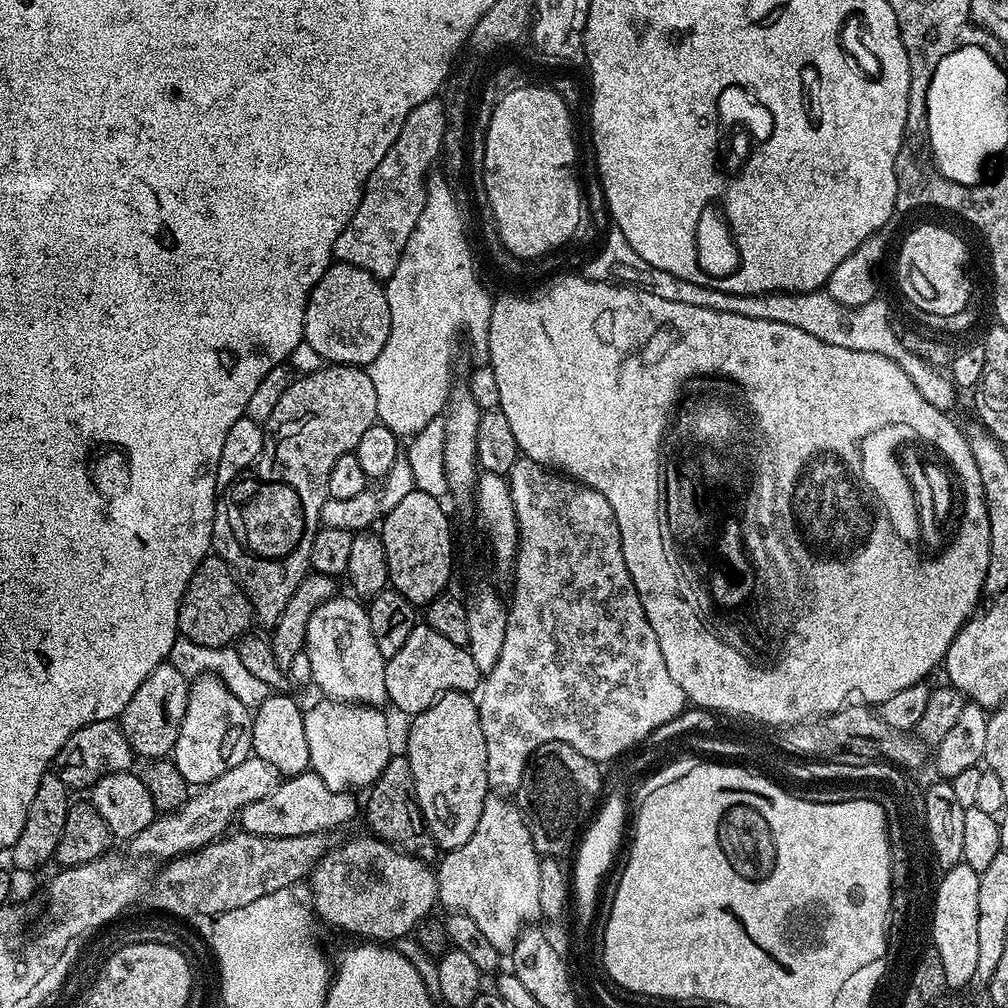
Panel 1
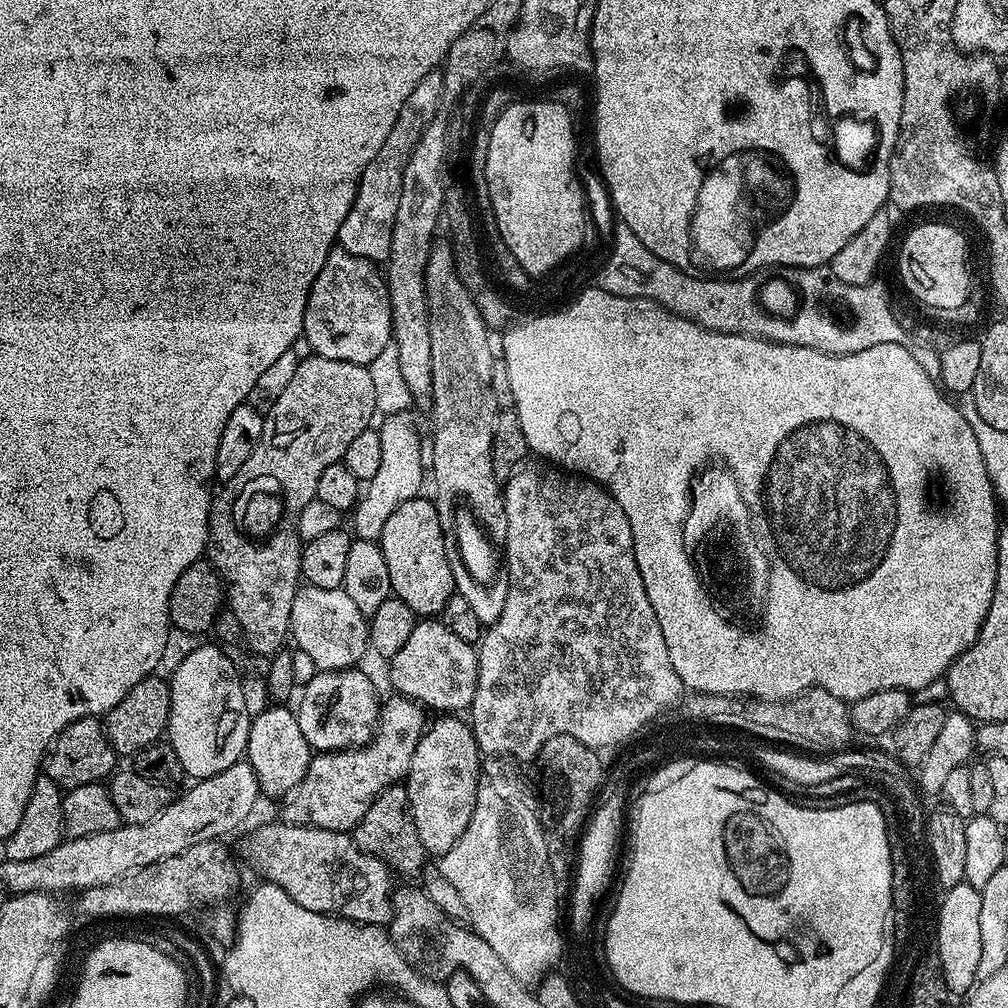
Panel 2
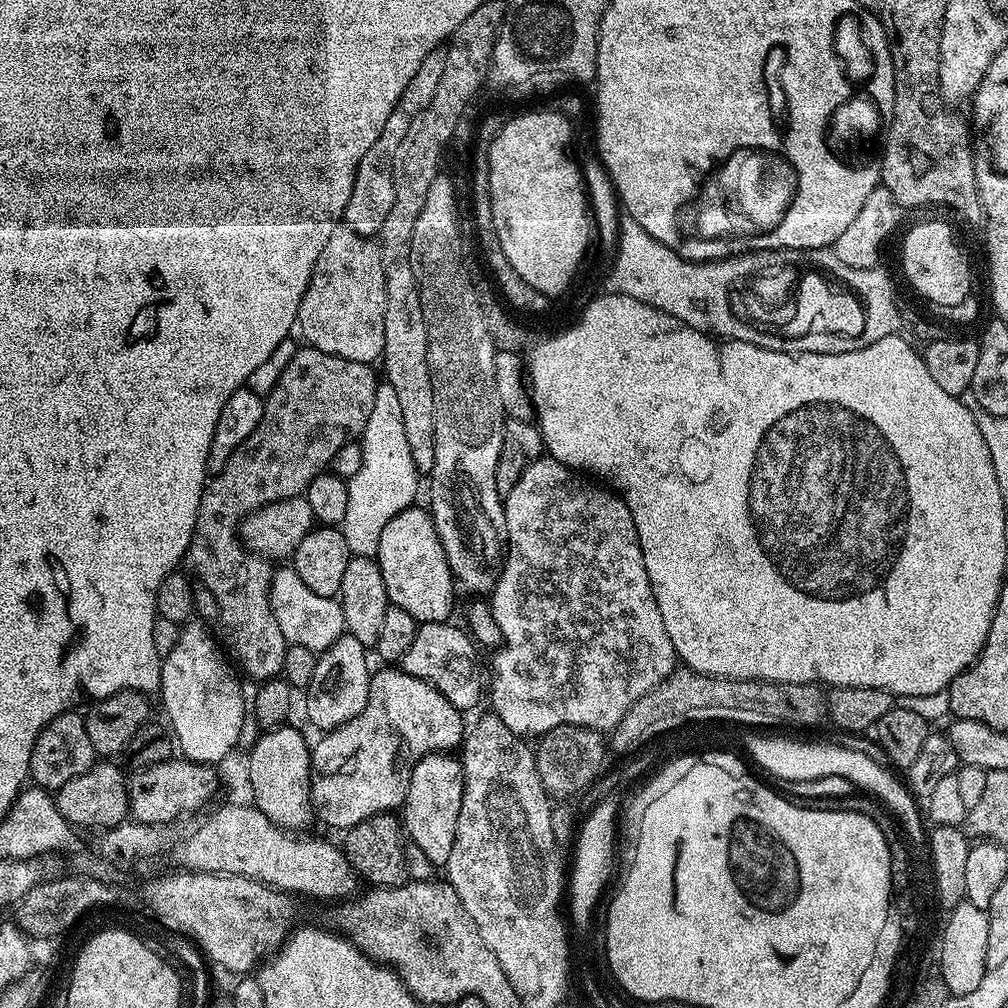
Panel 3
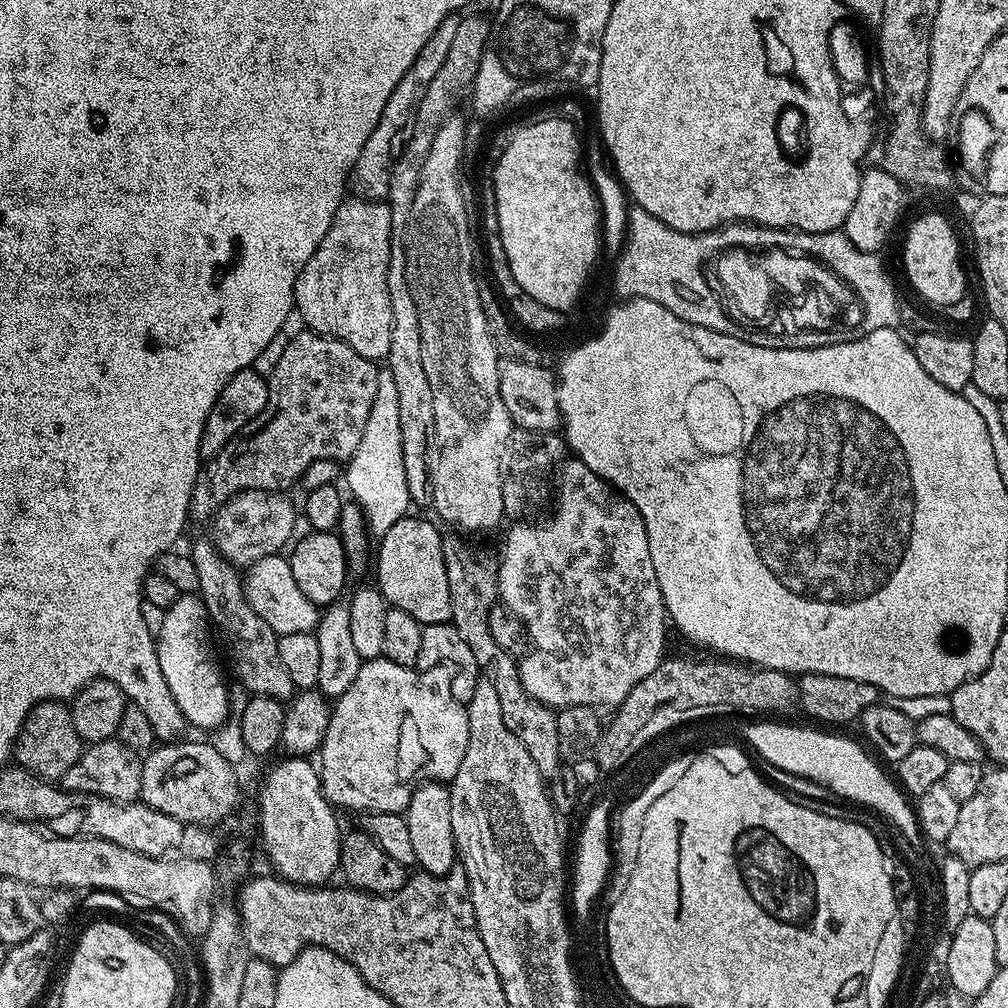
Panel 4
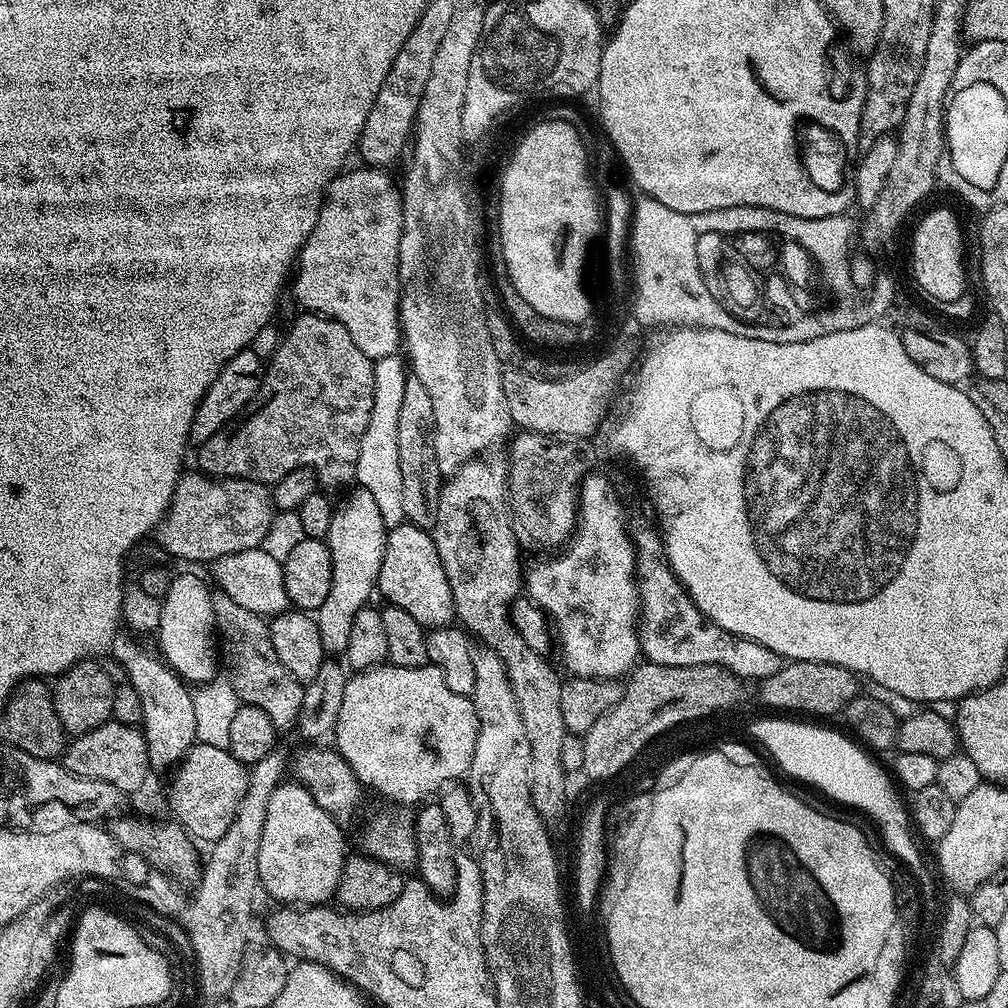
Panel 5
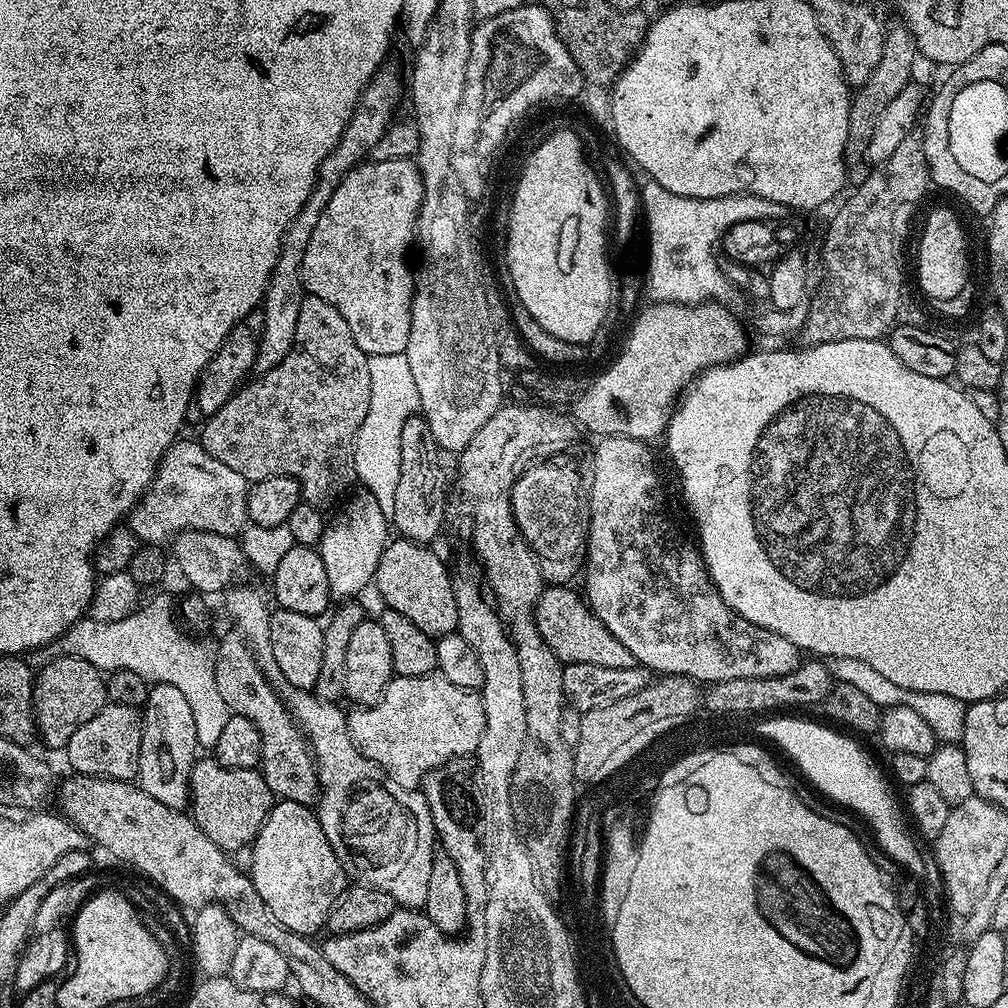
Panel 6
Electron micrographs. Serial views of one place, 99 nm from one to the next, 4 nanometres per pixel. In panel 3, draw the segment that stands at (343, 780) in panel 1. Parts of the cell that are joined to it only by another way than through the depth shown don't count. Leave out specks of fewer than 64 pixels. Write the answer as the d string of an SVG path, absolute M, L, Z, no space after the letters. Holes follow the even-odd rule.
M342 635L325 652L319 653L314 666L314 678L308 683L308 720L319 730L331 730L350 722L362 710L370 694L372 672L368 668L369 649L358 638Z

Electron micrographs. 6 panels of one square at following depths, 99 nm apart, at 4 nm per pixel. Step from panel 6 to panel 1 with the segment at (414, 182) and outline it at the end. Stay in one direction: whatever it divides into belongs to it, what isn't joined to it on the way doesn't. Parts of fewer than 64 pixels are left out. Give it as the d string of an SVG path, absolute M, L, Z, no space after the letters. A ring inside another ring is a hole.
M339 262L329 264L308 299L304 319L306 344L309 344L324 359L321 361L367 366L374 362L374 358L378 358L378 354L382 354L382 346L386 346L386 338L390 338L390 306L386 302L384 284L366 270L356 266Z

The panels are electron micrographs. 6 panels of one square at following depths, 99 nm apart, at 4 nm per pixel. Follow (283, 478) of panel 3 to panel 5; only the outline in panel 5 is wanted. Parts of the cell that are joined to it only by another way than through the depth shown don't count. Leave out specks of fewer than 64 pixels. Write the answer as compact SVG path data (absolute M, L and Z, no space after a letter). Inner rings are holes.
M315 312L300 315L304 316L293 322L288 337L285 335L279 341L279 347L267 361L259 403L243 418L218 430L210 442L199 445L195 467L205 476L257 480L271 486L295 468L310 468L325 489L355 481L358 450L370 422L370 410L374 410L374 362L354 346L354 338L350 338L346 326ZM219 590L212 593L212 605L216 615L218 652L222 657L223 671L224 668L228 671L226 679L234 690L234 694L238 696L241 704L258 706L258 710L262 710L270 718L270 722L274 724L277 730L283 730L283 728L291 729L302 710L304 685L299 684L292 677L290 670L286 670L286 666L282 666L282 662L278 662L278 653L274 651L274 642L270 642L269 621L265 617L238 606L238 602L234 602L234 598L230 598L230 594Z

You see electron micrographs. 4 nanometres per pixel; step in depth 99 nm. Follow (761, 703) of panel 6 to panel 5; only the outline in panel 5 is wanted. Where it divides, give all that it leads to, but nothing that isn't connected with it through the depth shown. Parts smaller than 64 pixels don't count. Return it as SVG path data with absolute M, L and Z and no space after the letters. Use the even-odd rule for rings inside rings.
M794 660L785 663L777 672L770 674L770 678L759 681L760 700L768 708L781 708L784 714L800 714L805 712L805 717L820 718L816 716L836 716L839 717L844 711L844 707L861 691L861 681L857 673L846 670L842 666L834 666L826 662L814 662L813 660Z

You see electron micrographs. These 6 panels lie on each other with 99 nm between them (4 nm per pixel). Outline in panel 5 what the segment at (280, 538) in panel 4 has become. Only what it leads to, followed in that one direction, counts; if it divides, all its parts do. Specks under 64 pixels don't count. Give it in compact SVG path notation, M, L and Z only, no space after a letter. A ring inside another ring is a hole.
M199 470L185 471L176 483L172 501L160 527L154 536L159 544L165 548L169 557L180 560L205 560L211 562L222 558L226 554L238 554L242 550L259 548L265 543L268 531L272 528L272 512L274 505L272 494L267 484L260 484L257 480L230 480L227 478L213 478L205 476Z

